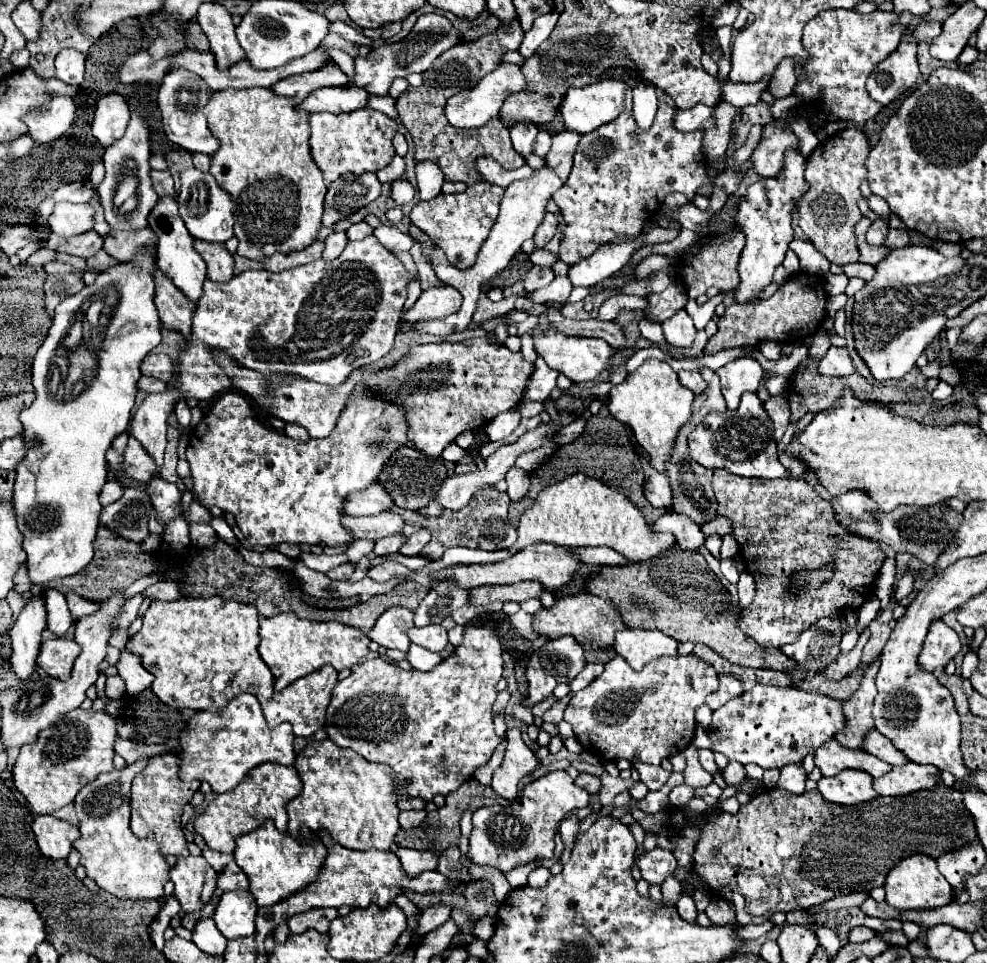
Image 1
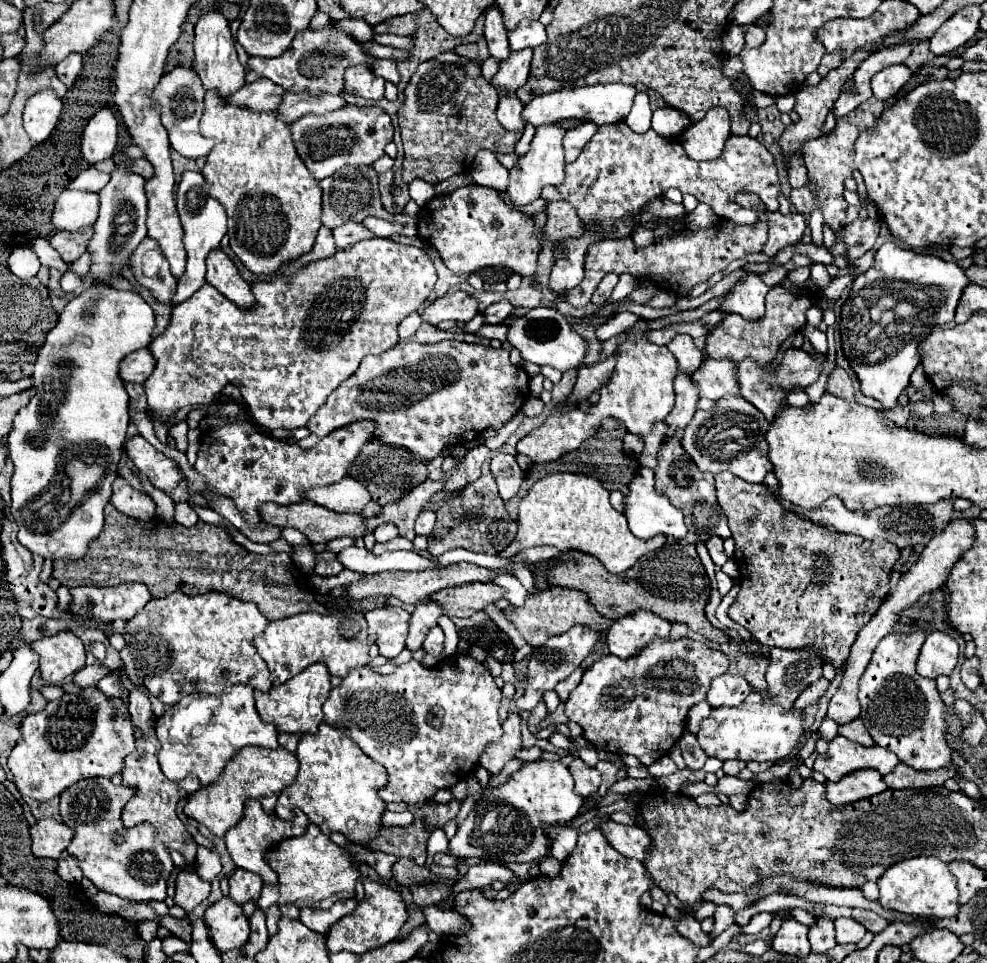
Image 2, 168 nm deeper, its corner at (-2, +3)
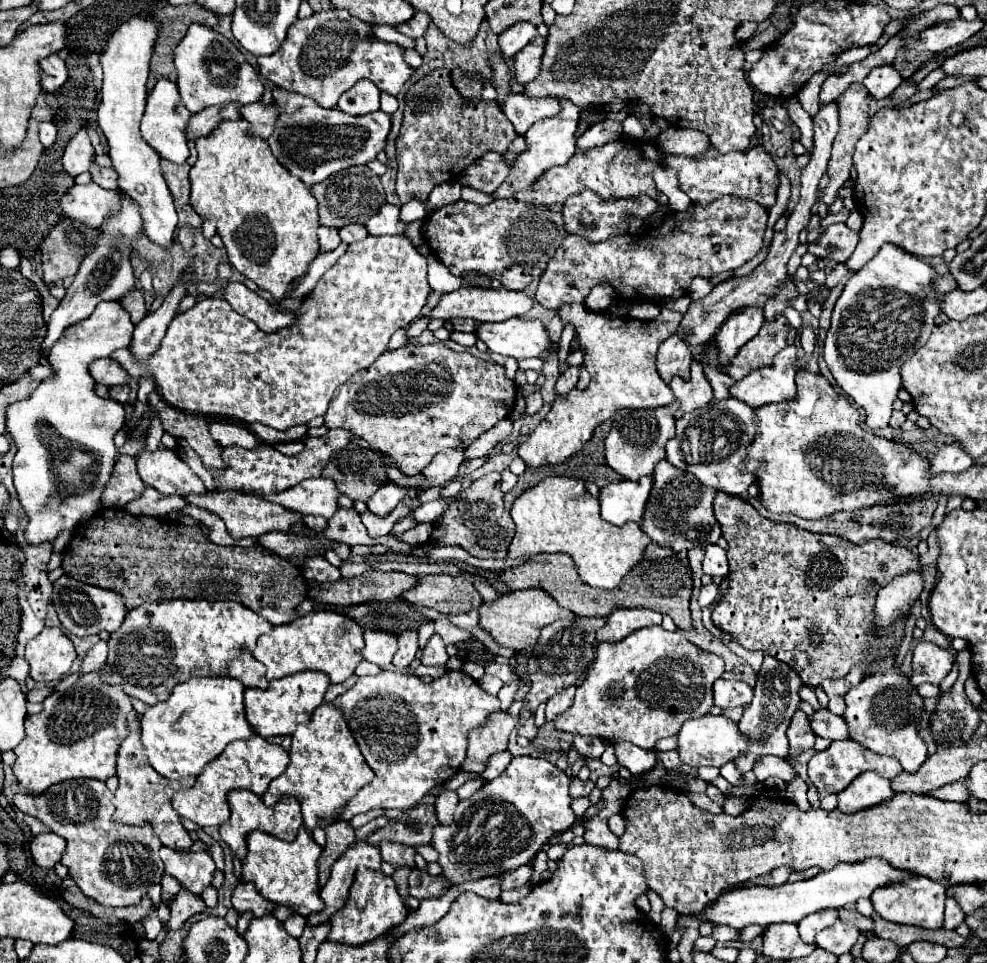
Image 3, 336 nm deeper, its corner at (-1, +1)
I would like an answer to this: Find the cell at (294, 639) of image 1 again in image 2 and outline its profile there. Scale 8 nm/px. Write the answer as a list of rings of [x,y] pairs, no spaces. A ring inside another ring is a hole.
[[[345,612],[295,614],[277,622],[269,622],[265,632],[255,638],[255,648],[259,656],[267,662],[273,684],[283,684],[297,672],[317,662],[325,664],[331,676],[345,678],[351,668],[369,666],[369,646],[371,638],[367,634],[363,612],[353,612],[353,618],[349,618]]]

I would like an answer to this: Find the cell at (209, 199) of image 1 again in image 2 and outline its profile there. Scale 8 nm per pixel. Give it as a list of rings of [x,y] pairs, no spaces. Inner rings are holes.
[[[185,172],[181,186],[177,188],[177,210],[185,230],[185,250],[187,250],[187,268],[181,278],[177,278],[177,292],[173,296],[173,306],[191,298],[205,284],[205,256],[219,248],[221,238],[227,234],[227,214],[217,200],[211,198],[209,186],[199,172]]]

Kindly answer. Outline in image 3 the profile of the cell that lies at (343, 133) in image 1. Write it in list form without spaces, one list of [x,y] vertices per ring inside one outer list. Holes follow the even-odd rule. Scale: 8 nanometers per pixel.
[[[278,88],[272,90],[274,100],[280,102],[284,110],[280,110],[280,122],[276,122],[276,132],[268,138],[268,144],[276,158],[280,158],[280,162],[306,186],[314,186],[338,170],[366,164],[384,150],[390,132],[390,114],[378,110],[364,116],[352,116],[338,108],[322,108],[300,94]]]

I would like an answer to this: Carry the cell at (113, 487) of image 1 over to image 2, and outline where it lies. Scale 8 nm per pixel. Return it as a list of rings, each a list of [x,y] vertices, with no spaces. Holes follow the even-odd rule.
[[[121,476],[113,482],[111,504],[125,516],[131,516],[137,520],[151,520],[155,516],[153,500],[147,494],[137,492],[131,484],[125,484],[125,480],[121,480]]]

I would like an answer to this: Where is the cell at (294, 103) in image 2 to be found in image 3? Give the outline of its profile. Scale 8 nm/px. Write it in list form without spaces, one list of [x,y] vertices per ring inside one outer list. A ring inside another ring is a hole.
[[[254,102],[254,104],[246,104],[242,110],[242,116],[246,122],[250,122],[250,132],[252,134],[260,134],[260,138],[268,138],[274,130],[276,130],[276,120],[280,116],[280,106],[276,102],[264,104]]]

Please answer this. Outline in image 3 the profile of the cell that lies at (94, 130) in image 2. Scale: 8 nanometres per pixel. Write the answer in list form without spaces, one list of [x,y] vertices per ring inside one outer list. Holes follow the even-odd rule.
[[[82,128],[66,146],[64,150],[64,156],[62,156],[62,164],[64,164],[64,170],[70,174],[70,176],[78,176],[82,172],[88,172],[92,162],[94,162],[94,146],[92,146],[92,140],[90,140],[90,134],[88,134],[88,128]]]

